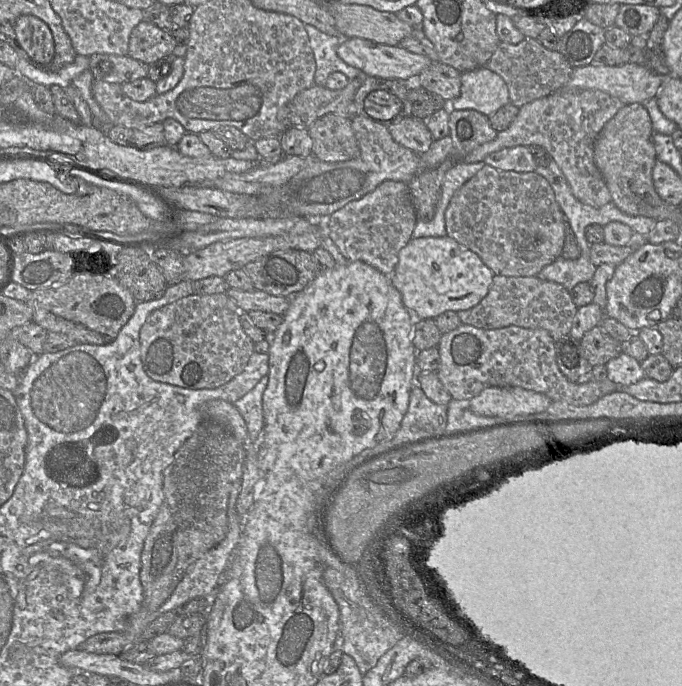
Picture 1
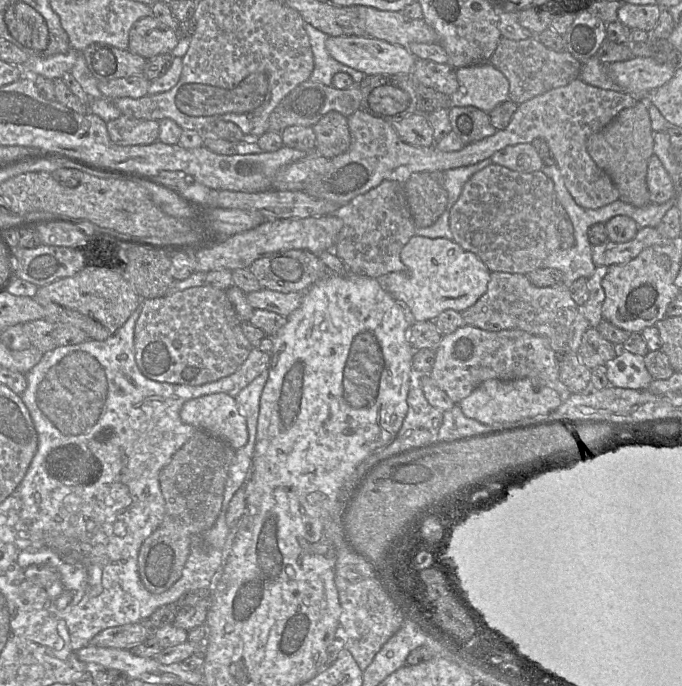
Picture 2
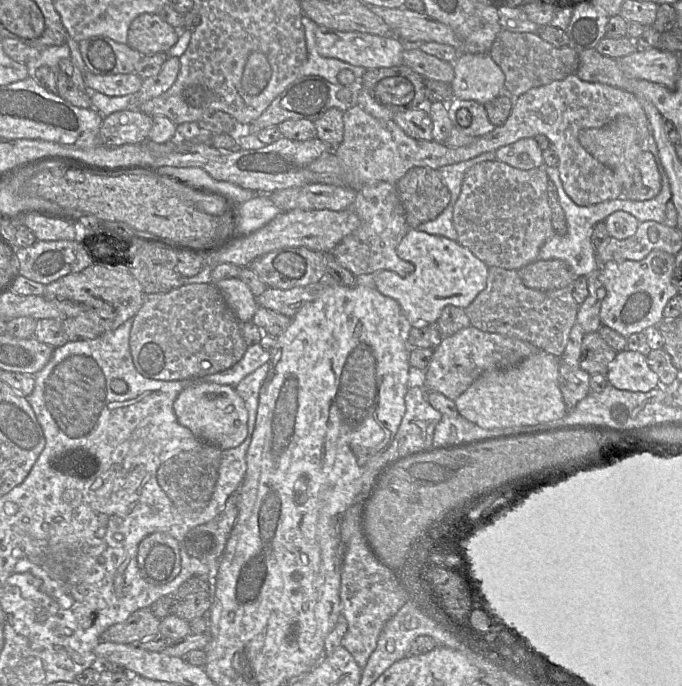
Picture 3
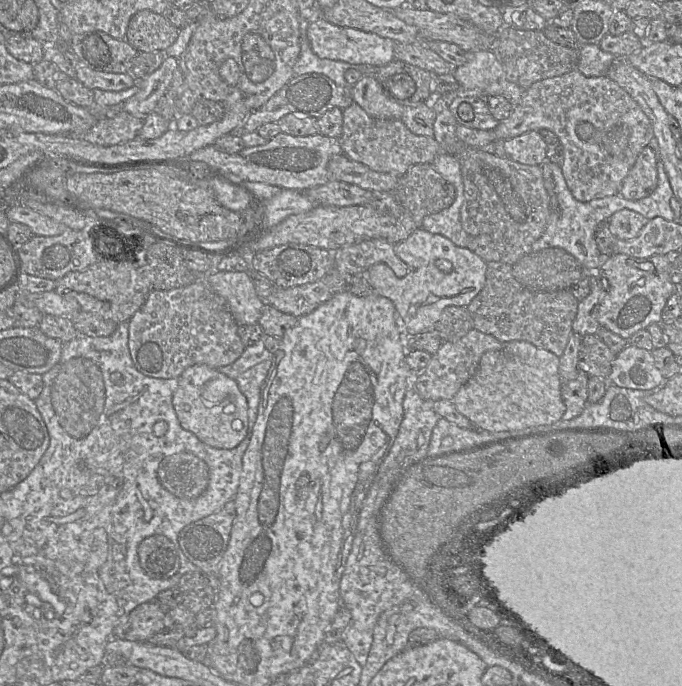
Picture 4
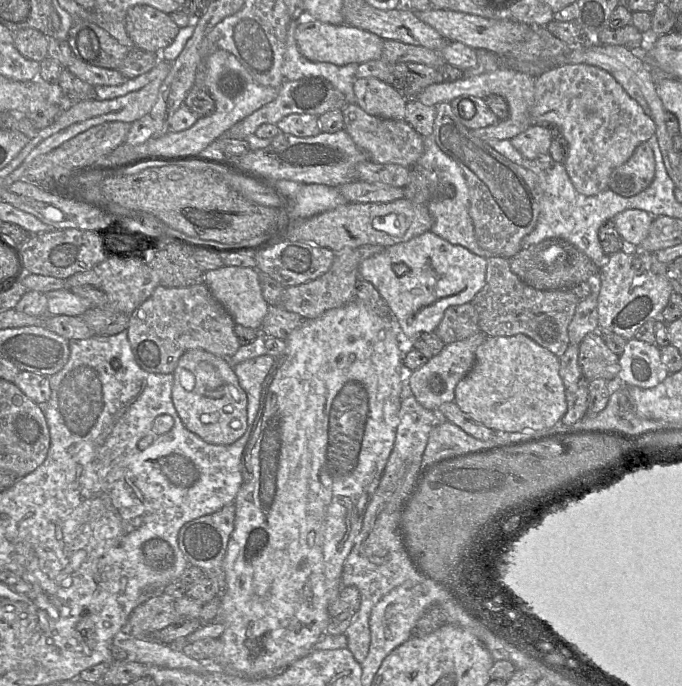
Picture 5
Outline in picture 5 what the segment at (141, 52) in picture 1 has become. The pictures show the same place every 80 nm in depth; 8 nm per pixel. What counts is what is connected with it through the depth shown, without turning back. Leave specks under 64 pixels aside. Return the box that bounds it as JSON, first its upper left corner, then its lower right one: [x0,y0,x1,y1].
[125,4,180,53]

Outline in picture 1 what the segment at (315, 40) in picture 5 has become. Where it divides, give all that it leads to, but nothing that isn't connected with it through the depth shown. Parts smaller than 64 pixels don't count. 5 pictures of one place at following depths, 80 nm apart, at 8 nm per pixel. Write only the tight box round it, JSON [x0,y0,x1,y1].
[337,38,433,83]

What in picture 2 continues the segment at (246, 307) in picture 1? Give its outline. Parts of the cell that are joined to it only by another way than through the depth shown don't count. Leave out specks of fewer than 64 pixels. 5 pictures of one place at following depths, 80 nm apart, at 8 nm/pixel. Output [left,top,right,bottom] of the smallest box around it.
[246,288,303,318]

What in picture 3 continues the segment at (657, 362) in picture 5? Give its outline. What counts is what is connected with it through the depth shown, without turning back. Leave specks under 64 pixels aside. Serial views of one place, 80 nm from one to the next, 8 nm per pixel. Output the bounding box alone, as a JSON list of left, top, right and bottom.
[606,349,660,392]

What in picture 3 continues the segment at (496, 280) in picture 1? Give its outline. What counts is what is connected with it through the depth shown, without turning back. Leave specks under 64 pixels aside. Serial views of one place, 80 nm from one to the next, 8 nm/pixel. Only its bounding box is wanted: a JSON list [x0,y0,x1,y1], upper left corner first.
[464,266,579,358]

